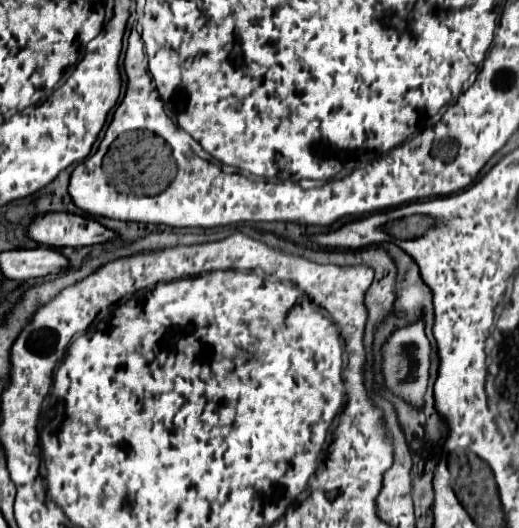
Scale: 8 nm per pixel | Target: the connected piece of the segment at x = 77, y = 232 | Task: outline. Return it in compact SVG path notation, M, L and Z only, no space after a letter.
M43 214L33 220L29 226L29 236L51 248L77 248L77 246L93 246L105 244L117 238L117 234L93 218L85 218L79 214Z

